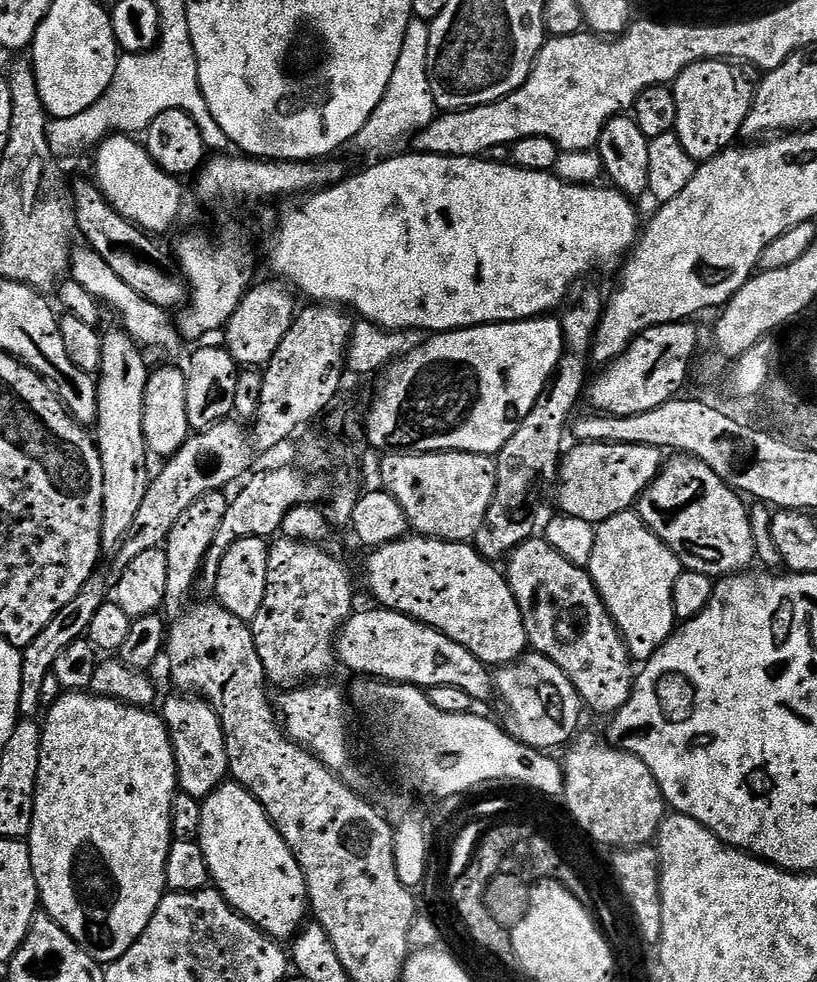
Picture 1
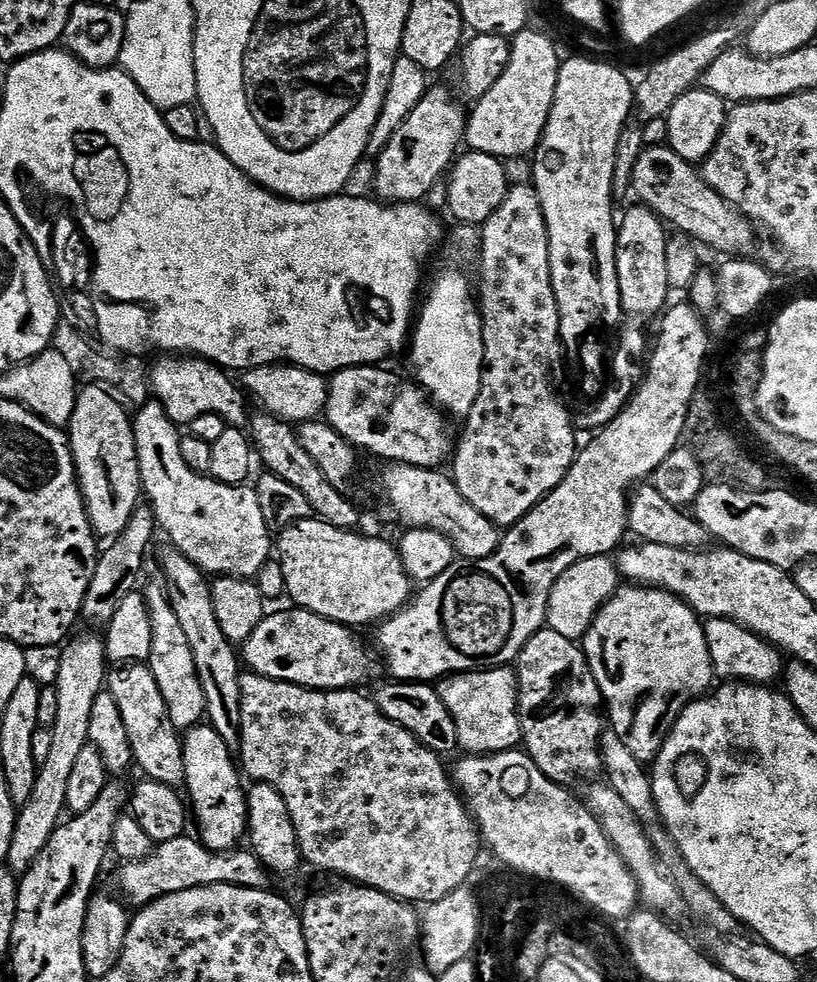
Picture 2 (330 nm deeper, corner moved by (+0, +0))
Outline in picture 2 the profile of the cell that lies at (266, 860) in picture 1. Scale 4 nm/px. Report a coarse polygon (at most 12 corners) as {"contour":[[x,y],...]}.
{"contour":[[207,722],[183,737],[184,784],[210,850],[248,831],[233,749]]}

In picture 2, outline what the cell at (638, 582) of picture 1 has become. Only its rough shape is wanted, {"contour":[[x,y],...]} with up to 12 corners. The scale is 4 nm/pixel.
{"contour":[[617,588],[582,647],[645,766],[713,687],[701,617]]}

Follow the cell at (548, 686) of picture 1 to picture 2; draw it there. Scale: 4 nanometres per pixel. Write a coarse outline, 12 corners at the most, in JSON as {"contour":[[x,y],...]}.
{"contour":[[512,666],[457,672],[438,691],[473,756],[521,743]]}

